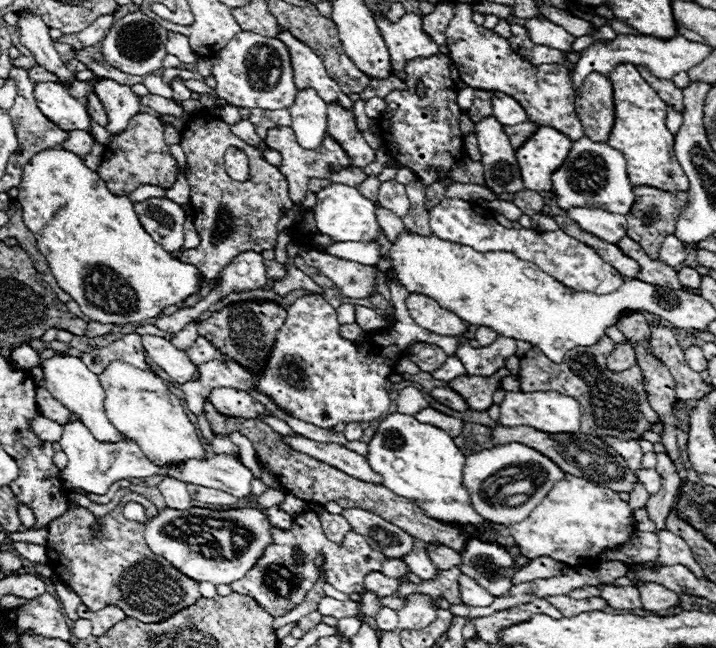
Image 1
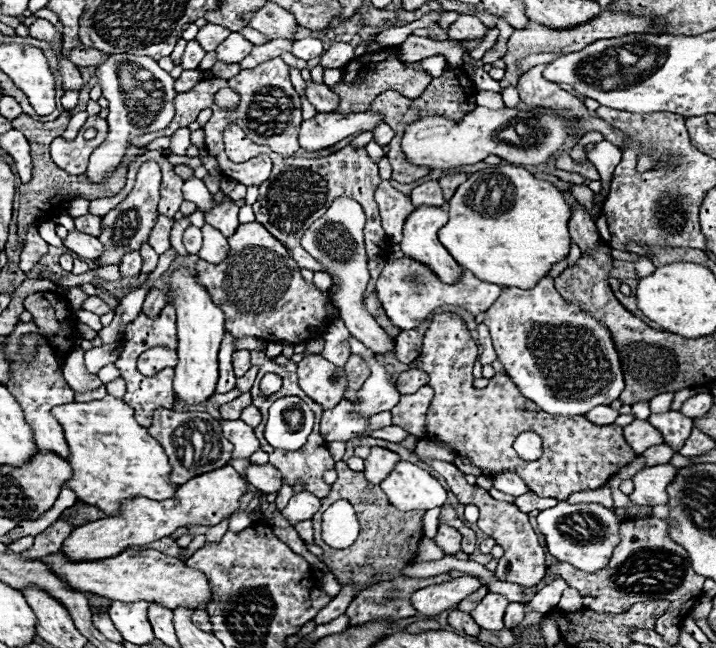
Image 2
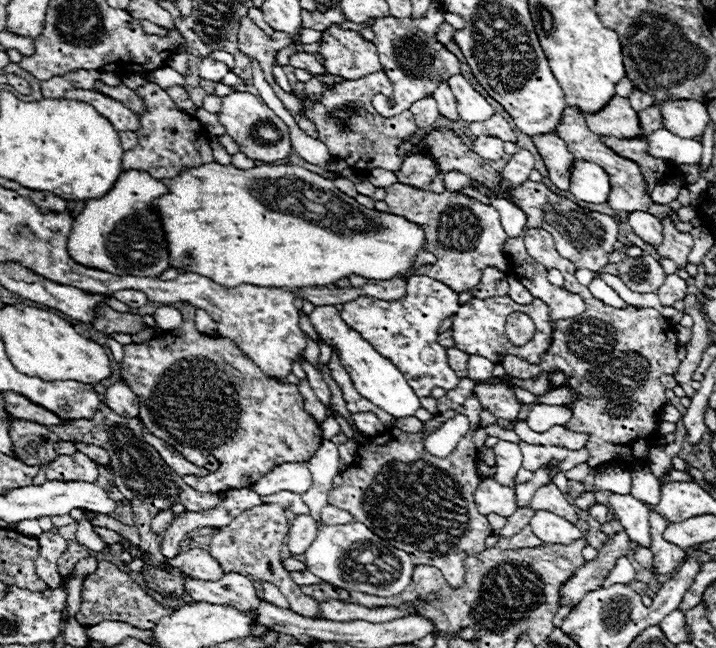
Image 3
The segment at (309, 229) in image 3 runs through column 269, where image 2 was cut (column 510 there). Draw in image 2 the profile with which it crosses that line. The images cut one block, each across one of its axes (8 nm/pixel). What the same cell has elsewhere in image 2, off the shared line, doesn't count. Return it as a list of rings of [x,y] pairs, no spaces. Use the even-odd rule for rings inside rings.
[[[512,164],[488,166],[470,174],[450,198],[448,214],[450,220],[438,230],[440,242],[462,268],[490,284],[534,288],[570,250],[570,206],[562,192]],[[486,194],[490,200],[484,198]],[[486,202],[490,208],[482,208]]]

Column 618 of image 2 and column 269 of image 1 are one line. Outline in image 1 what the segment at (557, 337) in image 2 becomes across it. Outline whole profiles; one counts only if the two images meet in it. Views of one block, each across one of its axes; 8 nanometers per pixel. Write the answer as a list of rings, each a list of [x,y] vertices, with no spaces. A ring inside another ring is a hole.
[[[390,282],[392,302],[396,308],[396,326],[388,330],[380,330],[370,334],[370,340],[364,342],[351,342],[340,336],[340,324],[336,320],[336,310],[320,296],[310,294],[298,298],[290,308],[286,322],[282,324],[280,332],[276,334],[274,350],[266,362],[266,370],[258,380],[252,378],[240,364],[232,360],[224,360],[222,354],[202,366],[198,366],[198,378],[182,384],[184,400],[190,412],[200,414],[204,410],[204,400],[214,388],[254,388],[264,396],[270,396],[278,406],[288,408],[290,414],[298,420],[310,422],[320,428],[334,428],[338,422],[370,422],[380,418],[388,406],[390,398],[384,390],[388,376],[394,372],[398,360],[406,356],[408,348],[414,342],[426,342],[440,346],[448,356],[456,352],[458,342],[468,342],[460,336],[440,336],[420,328],[406,310],[408,290],[398,282]],[[312,314],[324,316],[324,324],[312,324]]]

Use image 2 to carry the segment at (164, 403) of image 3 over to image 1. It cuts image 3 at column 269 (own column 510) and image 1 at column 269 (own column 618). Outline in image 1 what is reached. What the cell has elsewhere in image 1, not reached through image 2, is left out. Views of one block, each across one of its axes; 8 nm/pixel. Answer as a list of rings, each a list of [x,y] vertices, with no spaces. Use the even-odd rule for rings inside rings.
[[[206,404],[206,418],[210,422],[210,428],[214,434],[222,434],[228,436],[230,432],[238,430],[242,436],[246,436],[252,444],[254,450],[258,454],[258,458],[262,460],[262,464],[280,480],[282,488],[292,492],[296,498],[306,500],[306,502],[316,502],[316,504],[326,504],[326,502],[336,502],[342,508],[362,508],[368,512],[378,514],[380,518],[400,526],[404,532],[408,532],[410,536],[426,542],[426,544],[444,544],[448,548],[456,548],[460,550],[464,546],[464,540],[468,536],[472,536],[472,528],[464,528],[458,530],[448,526],[448,524],[440,524],[428,516],[424,516],[424,512],[420,512],[420,508],[416,508],[416,504],[412,504],[412,500],[404,500],[402,496],[396,496],[394,492],[390,492],[388,488],[384,488],[382,484],[366,484],[362,480],[356,480],[344,472],[340,472],[338,468],[332,468],[330,464],[324,464],[320,460],[314,460],[310,456],[304,456],[292,448],[288,448],[280,436],[268,428],[268,424],[262,424],[256,418],[232,418],[232,416],[224,416],[220,412],[214,410],[212,404]]]

